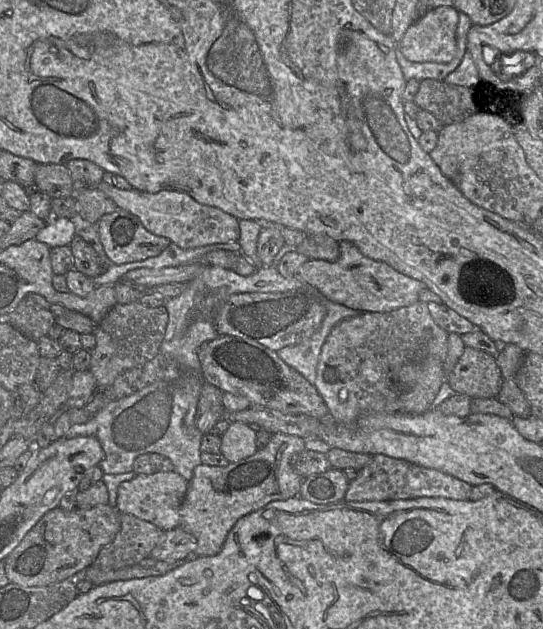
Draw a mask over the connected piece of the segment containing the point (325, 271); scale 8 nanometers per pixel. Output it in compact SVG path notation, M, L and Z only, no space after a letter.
M347 240L339 242L339 252L339 258L335 262L307 260L299 267L296 276L332 302L369 312L388 312L409 306L419 300L420 291L426 287L423 282L396 271L388 264L364 256Z

